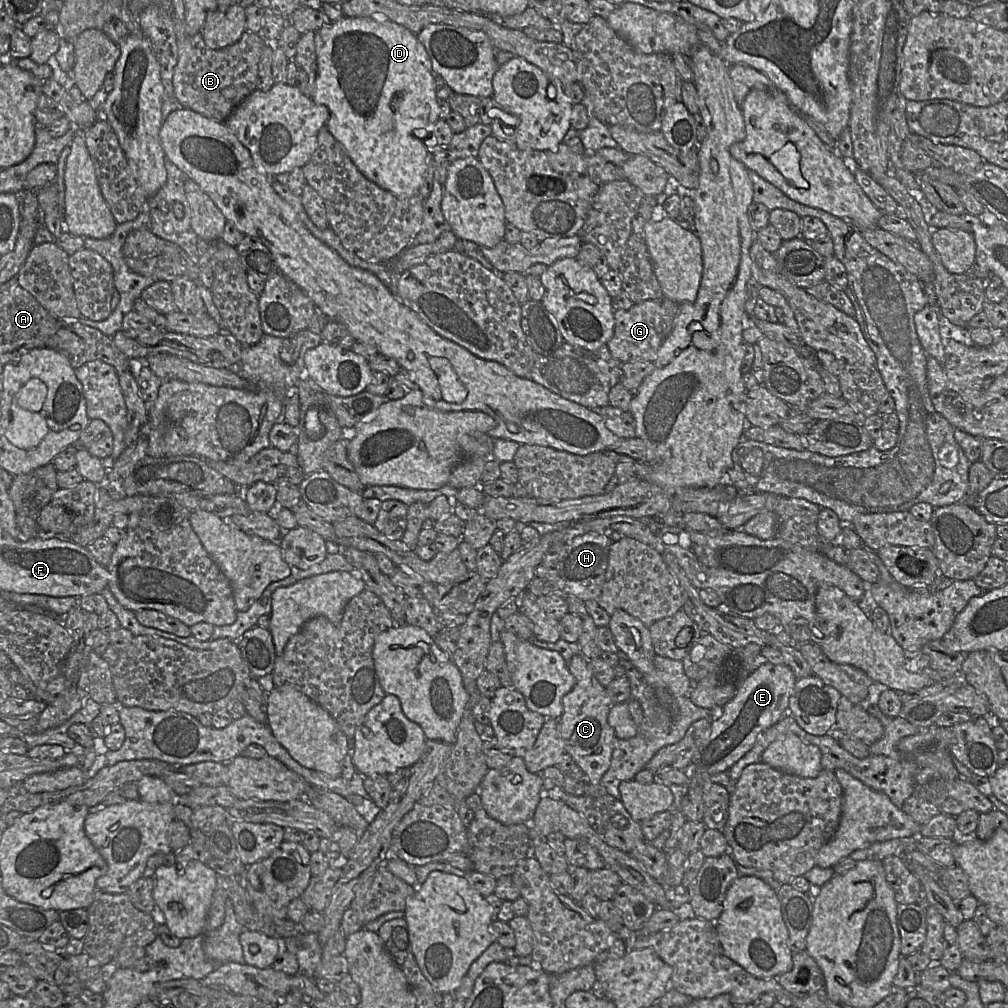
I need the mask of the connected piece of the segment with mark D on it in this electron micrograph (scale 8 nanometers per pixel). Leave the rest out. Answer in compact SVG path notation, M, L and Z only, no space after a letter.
M348 17L332 21L316 31L315 35L317 53L317 78L312 99L315 103L324 105L329 110L329 118L326 127L333 137L344 147L351 160L359 171L378 187L400 198L412 198L419 195L419 189L423 183L427 170L428 150L423 141L432 131L435 123L440 119L440 108L436 96L435 73L432 62L425 46L418 40L416 34L409 29L387 18L374 17Z

